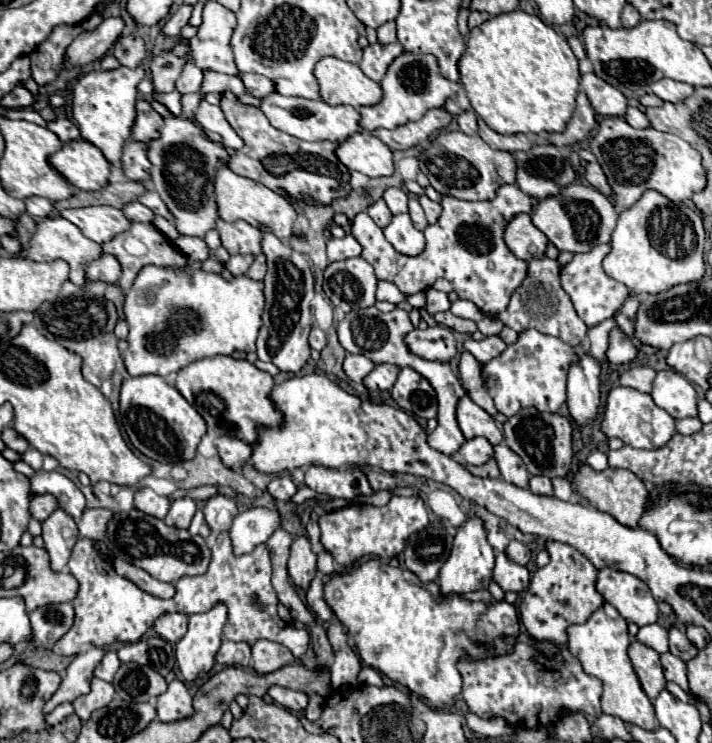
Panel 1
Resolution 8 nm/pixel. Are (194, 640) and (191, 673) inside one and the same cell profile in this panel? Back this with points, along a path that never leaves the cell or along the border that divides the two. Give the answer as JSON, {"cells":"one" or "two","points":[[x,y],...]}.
{"cells":"one","points":[[190,657]]}

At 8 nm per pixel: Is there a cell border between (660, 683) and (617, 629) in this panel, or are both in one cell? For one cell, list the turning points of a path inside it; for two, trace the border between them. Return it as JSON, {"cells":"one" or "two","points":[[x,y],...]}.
{"cells":"two","points":[[632,640],[627,651],[628,656],[632,661],[634,672],[636,672],[636,676],[638,676],[638,680],[642,685],[642,690],[653,701]]}

